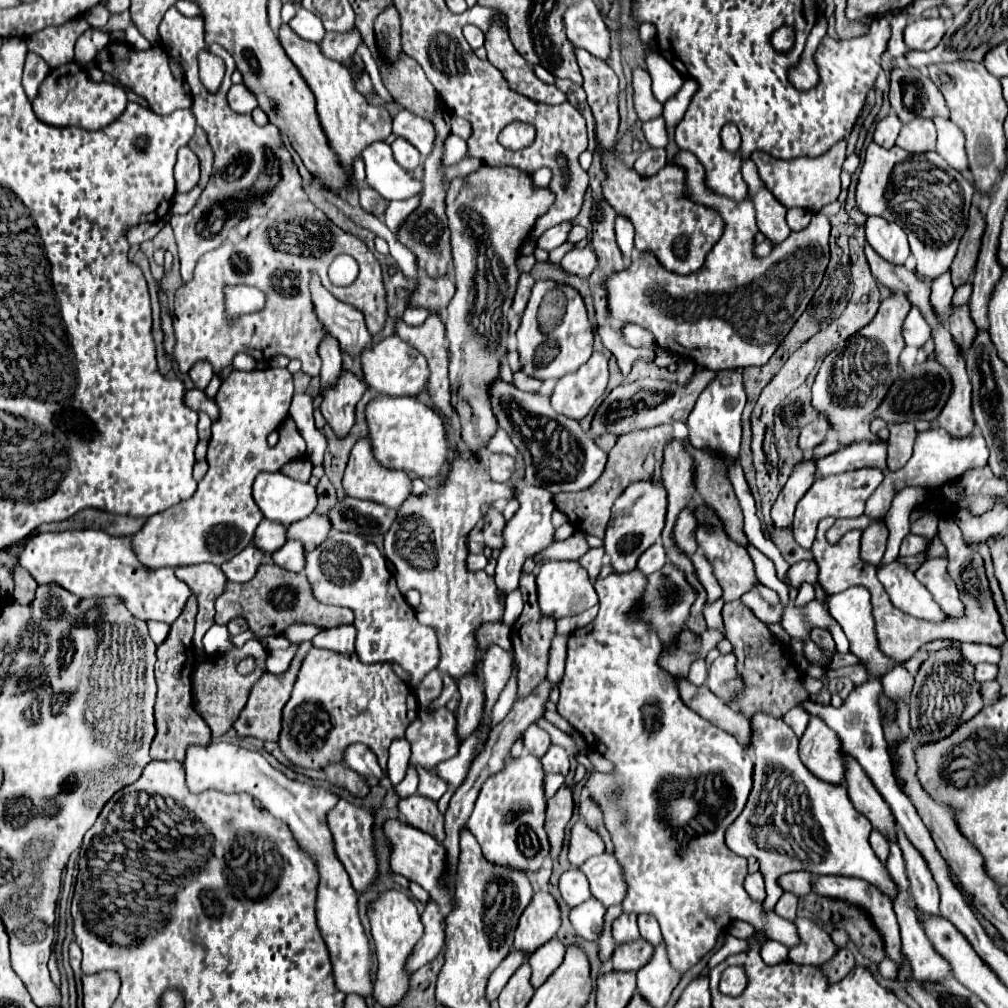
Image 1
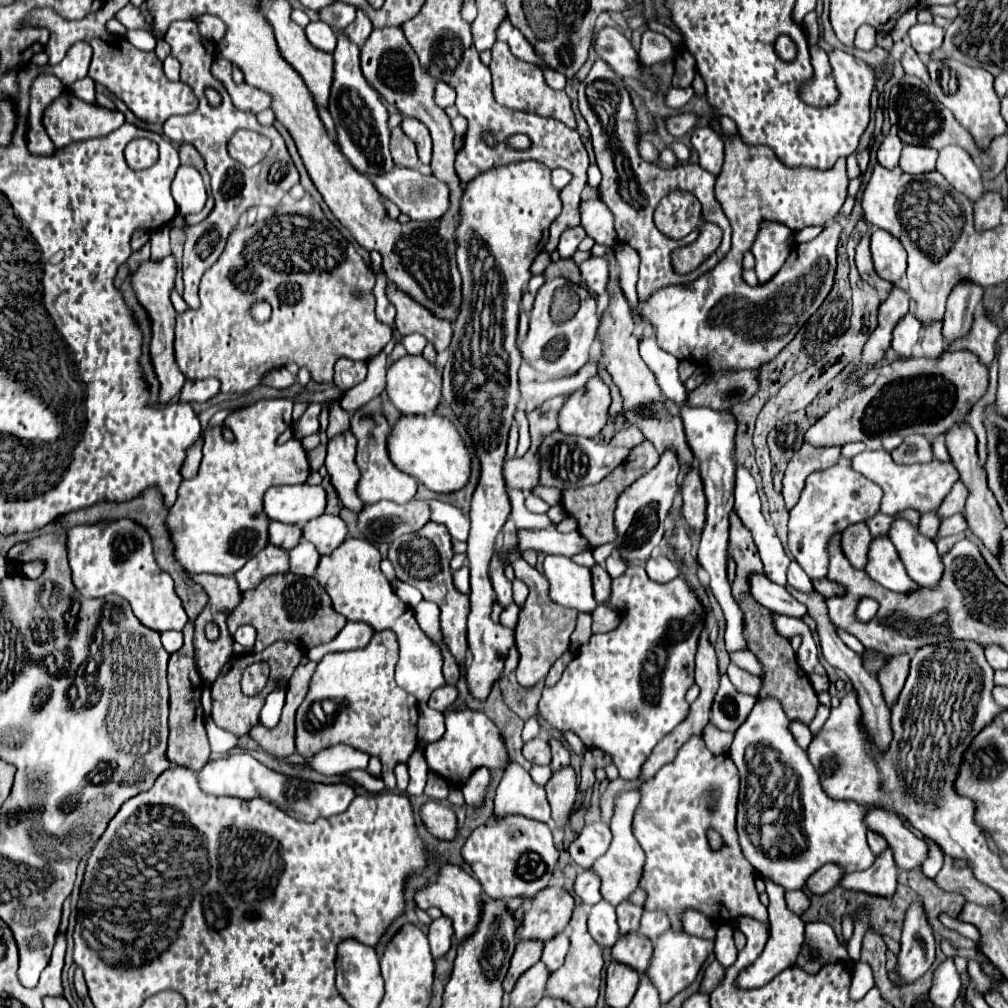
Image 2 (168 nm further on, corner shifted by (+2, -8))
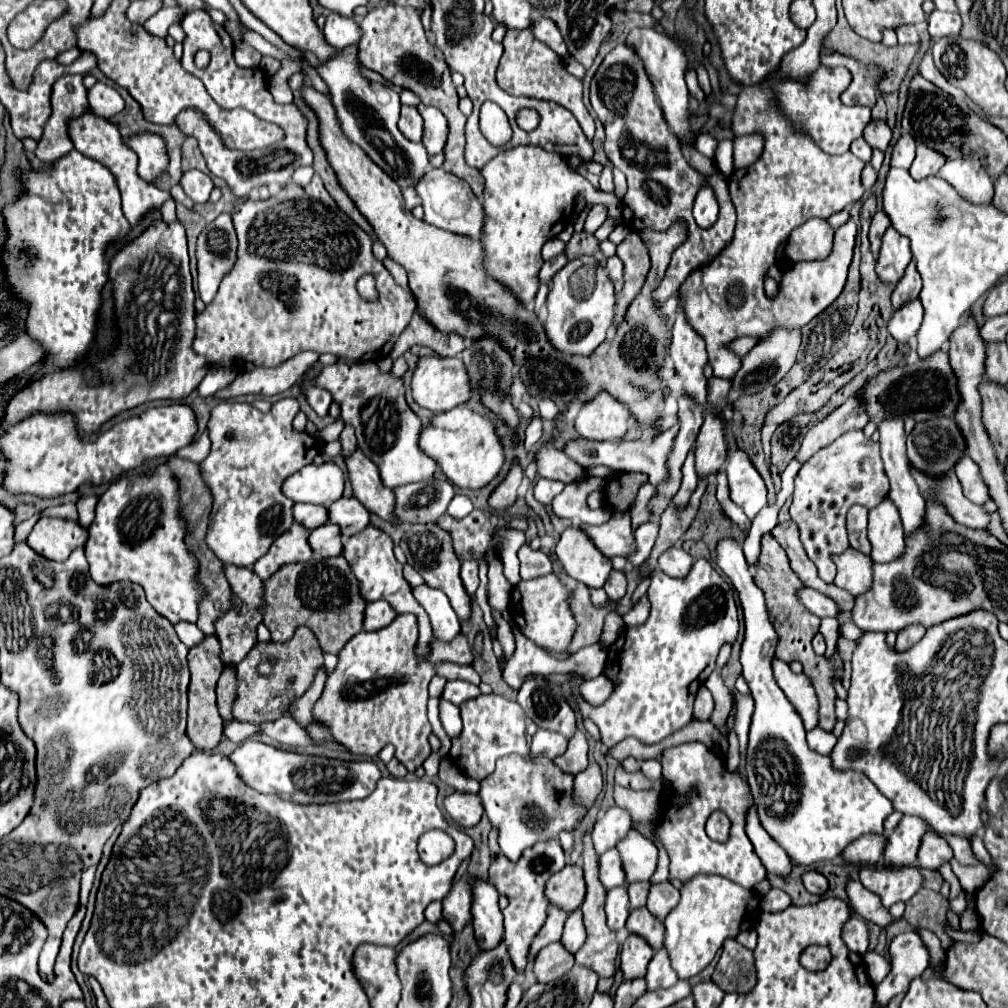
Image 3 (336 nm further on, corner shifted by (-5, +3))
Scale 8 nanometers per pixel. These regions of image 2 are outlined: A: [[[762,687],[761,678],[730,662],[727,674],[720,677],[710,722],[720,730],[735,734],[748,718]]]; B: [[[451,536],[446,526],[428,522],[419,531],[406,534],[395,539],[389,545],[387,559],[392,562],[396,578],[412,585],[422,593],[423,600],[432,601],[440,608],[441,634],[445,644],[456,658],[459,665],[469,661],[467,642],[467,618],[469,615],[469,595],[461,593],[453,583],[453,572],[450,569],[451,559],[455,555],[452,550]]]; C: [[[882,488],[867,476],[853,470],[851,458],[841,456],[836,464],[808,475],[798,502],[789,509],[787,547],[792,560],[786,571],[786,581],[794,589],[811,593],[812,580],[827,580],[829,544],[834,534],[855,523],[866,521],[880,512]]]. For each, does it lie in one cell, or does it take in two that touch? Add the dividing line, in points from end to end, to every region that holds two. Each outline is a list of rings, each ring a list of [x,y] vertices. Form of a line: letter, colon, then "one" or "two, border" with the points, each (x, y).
A: two, border (727, 673), (729, 681), (739, 692), (750, 694), (755, 698)
B: one
C: two, border (792, 559), (802, 569), (811, 580)

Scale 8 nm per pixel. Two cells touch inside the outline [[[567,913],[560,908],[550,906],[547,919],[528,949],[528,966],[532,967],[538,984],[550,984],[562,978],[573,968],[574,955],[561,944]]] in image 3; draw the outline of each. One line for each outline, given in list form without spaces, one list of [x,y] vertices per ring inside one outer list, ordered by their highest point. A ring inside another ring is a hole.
[[[554,906],[548,907],[547,919],[545,919],[539,932],[536,932],[536,936],[533,937],[533,941],[528,949],[527,959],[529,967],[532,967],[534,958],[537,957],[537,953],[541,951],[544,946],[561,941],[567,918],[567,913],[560,911],[560,908]]]
[[[560,941],[544,946],[537,953],[532,970],[538,984],[550,984],[565,976],[573,965],[574,955],[567,952]]]

